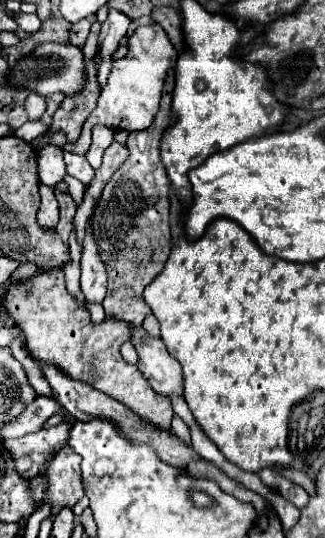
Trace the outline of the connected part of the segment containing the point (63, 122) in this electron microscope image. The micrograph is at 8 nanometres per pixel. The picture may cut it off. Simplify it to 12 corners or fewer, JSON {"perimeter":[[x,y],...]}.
{"perimeter":[[100,22],[92,24],[82,48],[86,86],[64,98],[48,132],[80,138],[82,124],[96,108],[100,82],[96,70]]}

